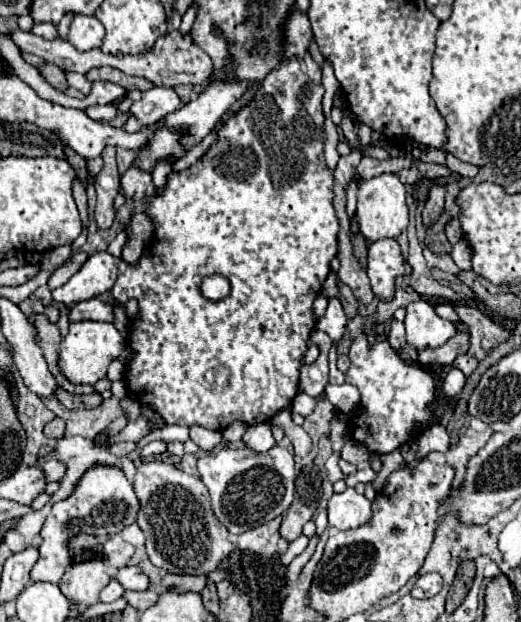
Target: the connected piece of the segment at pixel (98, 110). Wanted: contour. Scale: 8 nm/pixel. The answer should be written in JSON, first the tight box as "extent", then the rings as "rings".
{"extent":[87,105,117,123],"rings":[[[95,105],[95,107],[87,107],[87,115],[99,123],[107,123],[115,119],[117,109],[113,105]]]}

